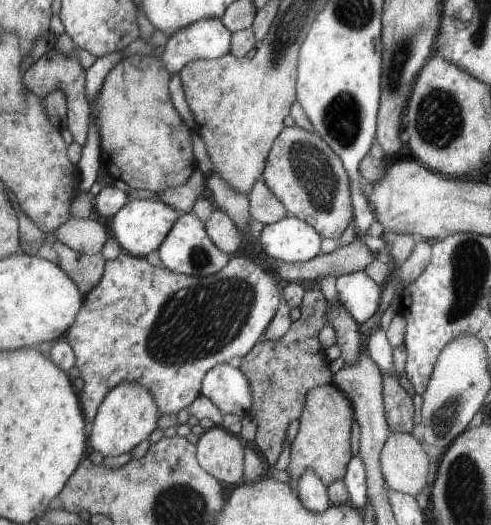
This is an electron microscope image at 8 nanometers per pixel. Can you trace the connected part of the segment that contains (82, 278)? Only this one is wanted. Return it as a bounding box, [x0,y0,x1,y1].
[50,239,105,295]

